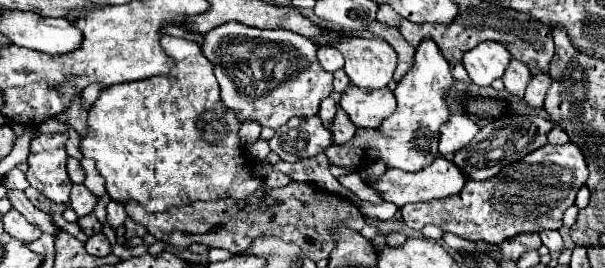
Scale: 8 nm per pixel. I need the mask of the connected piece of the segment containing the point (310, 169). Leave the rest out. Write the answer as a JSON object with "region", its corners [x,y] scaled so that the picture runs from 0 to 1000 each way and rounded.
{"region":[[[522,582],[516,597],[496,597],[496,604],[486,604],[486,612],[479,612],[479,604],[460,604],[460,612],[453,612],[453,634],[463,634],[463,642],[476,649],[483,672],[519,679],[519,687],[526,687],[526,701],[539,701],[539,716],[555,716],[562,731],[579,724],[545,649],[539,582]]]}

